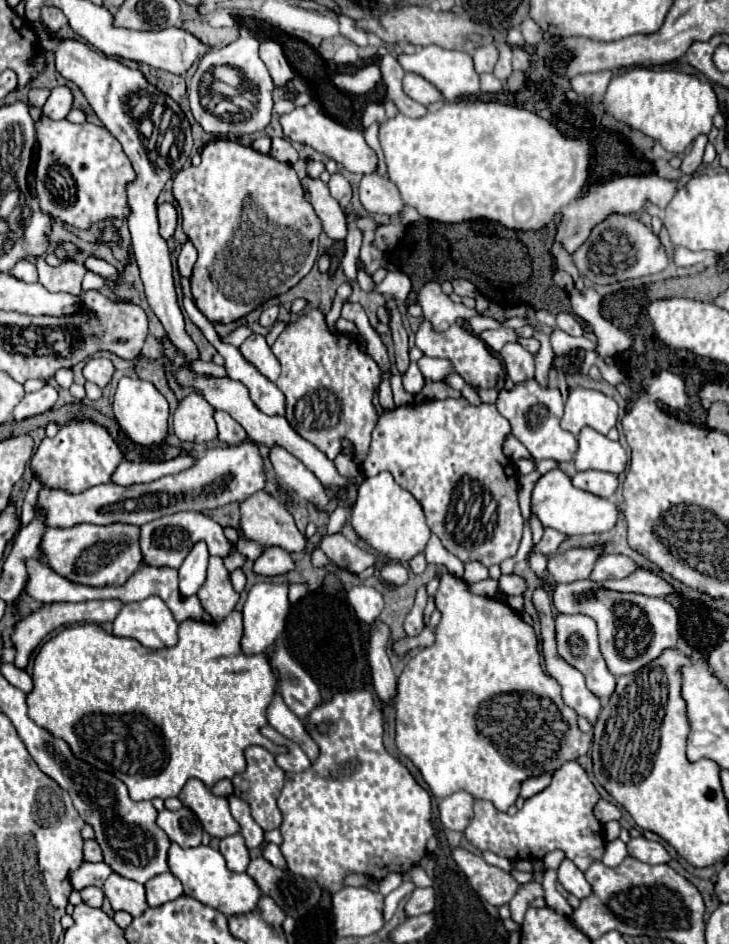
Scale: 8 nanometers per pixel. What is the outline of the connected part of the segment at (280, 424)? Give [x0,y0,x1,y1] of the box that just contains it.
[178,368,358,534]

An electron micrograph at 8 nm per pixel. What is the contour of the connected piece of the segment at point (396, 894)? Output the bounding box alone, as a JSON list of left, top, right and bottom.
[382,882,414,920]

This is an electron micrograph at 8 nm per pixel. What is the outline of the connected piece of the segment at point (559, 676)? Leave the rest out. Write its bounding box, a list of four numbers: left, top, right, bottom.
[534,588,602,724]

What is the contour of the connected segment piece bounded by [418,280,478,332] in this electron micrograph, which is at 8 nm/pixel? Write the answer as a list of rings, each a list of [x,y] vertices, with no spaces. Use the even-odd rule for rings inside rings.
[[[430,280],[422,286],[422,290],[418,292],[418,304],[424,310],[424,318],[430,320],[434,330],[438,330],[438,332],[446,330],[458,318],[478,316],[476,308],[466,308],[462,304],[454,304],[450,300],[450,296],[446,296],[442,292],[440,282],[436,282],[436,280]]]

